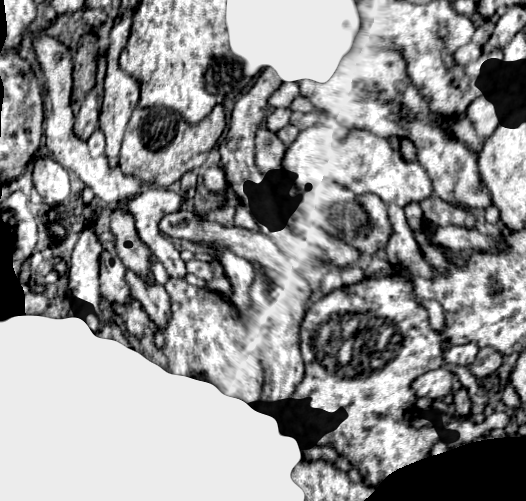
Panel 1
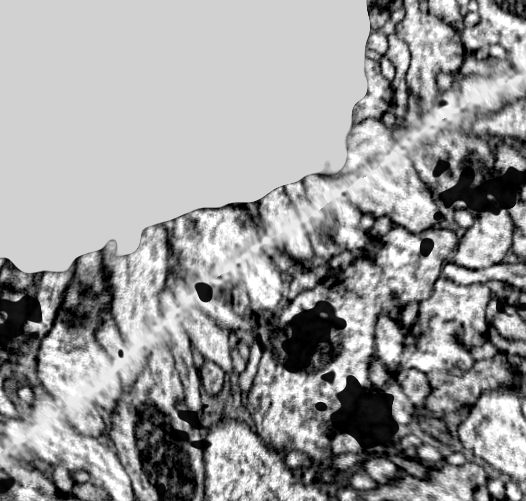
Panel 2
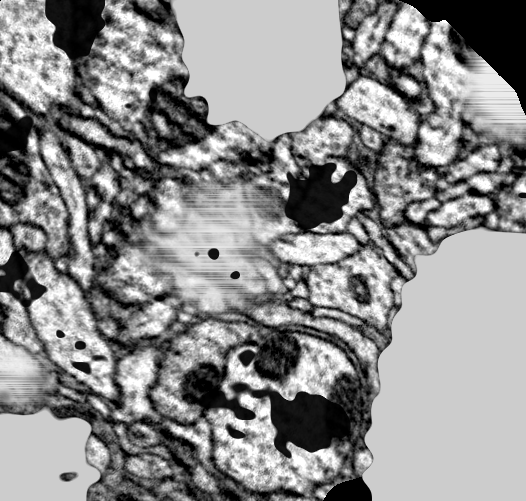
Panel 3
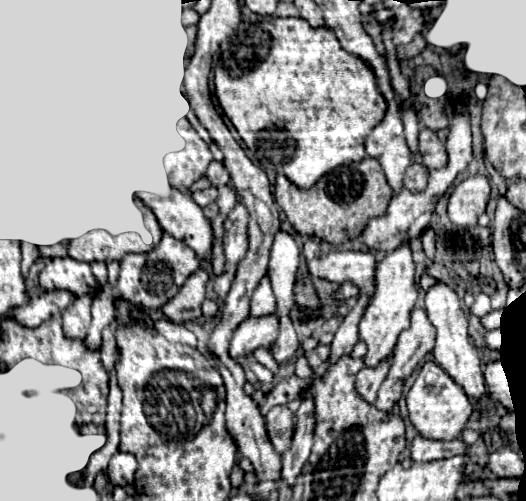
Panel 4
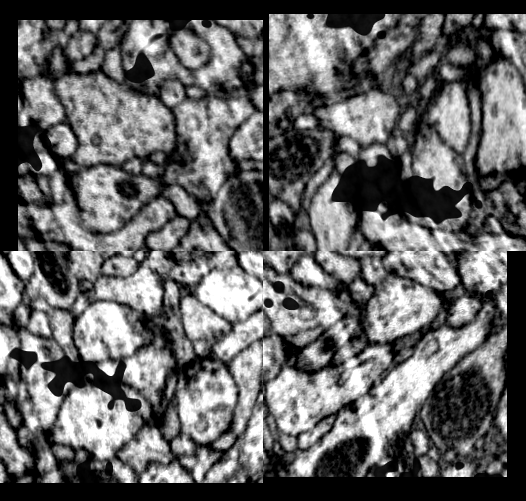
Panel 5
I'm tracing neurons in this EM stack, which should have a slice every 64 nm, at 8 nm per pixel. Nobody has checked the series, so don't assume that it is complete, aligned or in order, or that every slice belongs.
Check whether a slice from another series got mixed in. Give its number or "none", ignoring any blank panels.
5

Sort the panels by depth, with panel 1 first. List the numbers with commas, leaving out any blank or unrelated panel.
1, 4, 3, 2

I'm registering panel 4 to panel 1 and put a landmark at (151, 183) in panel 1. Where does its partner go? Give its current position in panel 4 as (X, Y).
(356, 239)

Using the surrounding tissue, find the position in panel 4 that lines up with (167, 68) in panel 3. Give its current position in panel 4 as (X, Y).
(165, 445)

